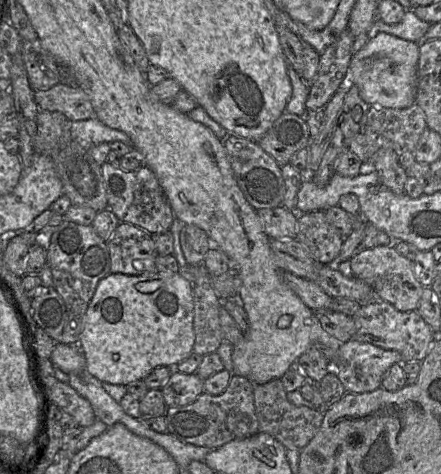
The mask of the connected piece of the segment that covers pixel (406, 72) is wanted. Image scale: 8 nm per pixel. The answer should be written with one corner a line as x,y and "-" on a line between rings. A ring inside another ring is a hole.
375,32
349,64
348,83
358,87
360,97
371,106
402,109
416,103
419,44
388,33

